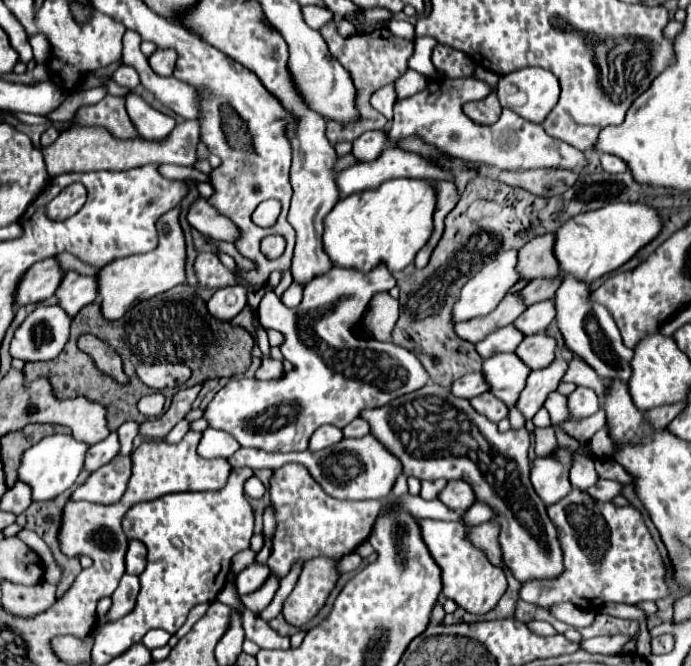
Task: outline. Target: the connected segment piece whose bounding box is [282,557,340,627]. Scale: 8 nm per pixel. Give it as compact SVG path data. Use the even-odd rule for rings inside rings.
M314 557L304 563L296 589L282 605L282 615L290 625L302 627L318 615L340 577L336 565L338 561L330 557Z

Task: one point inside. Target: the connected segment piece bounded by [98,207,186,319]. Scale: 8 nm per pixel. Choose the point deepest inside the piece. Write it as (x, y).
(122, 283)

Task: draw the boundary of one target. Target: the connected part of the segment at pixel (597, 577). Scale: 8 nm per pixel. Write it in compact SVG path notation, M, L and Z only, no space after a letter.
M572 489L562 501L548 507L548 515L558 529L566 571L554 581L532 581L530 585L522 585L522 601L542 609L570 601L578 609L598 611L606 603L636 605L640 601L658 601L670 595L666 567L636 507L616 507L614 503L596 501L588 493Z

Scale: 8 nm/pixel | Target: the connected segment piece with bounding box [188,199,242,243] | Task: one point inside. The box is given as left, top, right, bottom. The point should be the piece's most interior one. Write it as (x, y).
(202, 216)

